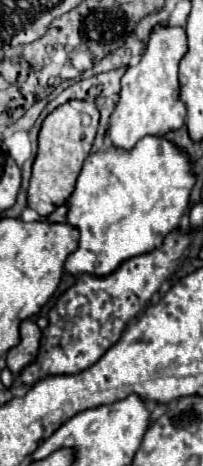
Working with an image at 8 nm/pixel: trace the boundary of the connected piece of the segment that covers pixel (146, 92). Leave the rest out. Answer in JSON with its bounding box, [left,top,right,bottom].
[109,25,185,149]

